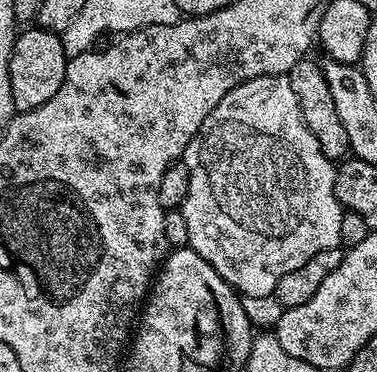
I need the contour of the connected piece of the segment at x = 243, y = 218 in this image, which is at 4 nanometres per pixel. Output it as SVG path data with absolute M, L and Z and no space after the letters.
M287 76L259 77L234 87L234 91L230 91L226 95L226 99L222 99L222 103L218 103L218 107L214 107L214 111L210 111L210 115L206 115L206 119L200 124L200 129L194 135L194 139L186 147L182 159L190 171L190 191L182 206L186 219L188 245L198 255L202 255L202 259L206 259L206 263L210 263L210 267L214 267L214 271L218 271L220 278L237 293L273 295L278 287L278 279L282 279L282 275L287 275L288 272L302 267L302 263L314 259L314 255L318 255L318 251L341 248L342 215L346 210L341 205L338 195L334 195L337 166L329 157L322 155L322 147L318 147L318 139L314 139L314 135L310 135L310 127L306 127L306 123L302 119L298 98L295 97L294 87L290 87Z

